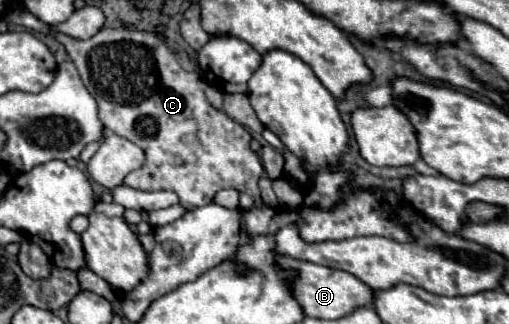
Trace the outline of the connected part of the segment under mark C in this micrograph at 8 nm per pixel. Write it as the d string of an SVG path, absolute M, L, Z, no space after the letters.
M101 29L97 35L93 35L91 39L85 39L85 41L79 41L79 39L73 39L73 37L61 35L61 33L51 33L51 35L53 35L57 41L61 41L61 43L65 45L65 49L67 49L71 61L75 63L75 67L77 67L77 71L79 71L79 75L81 75L81 81L83 81L85 89L93 95L93 99L97 99L99 119L101 119L103 127L109 129L109 131L113 131L113 133L117 133L117 135L121 135L121 137L125 137L125 139L129 139L131 143L137 143L137 145L145 151L145 155L147 155L145 165L143 165L141 169L129 173L129 175L125 177L123 185L133 187L133 189L139 189L139 191L159 191L159 189L175 191L175 193L179 195L179 201L181 201L181 205L183 205L185 209L193 209L193 207L209 205L209 203L213 203L213 197L215 197L217 191L221 191L221 189L229 189L229 187L239 189L239 191L243 191L243 193L249 193L249 195L257 201L255 205L263 205L263 201L261 201L261 197L259 197L259 189L257 189L257 181L259 181L259 177L263 175L263 165L261 165L259 157L257 157L257 155L251 151L251 147L249 147L249 141L251 141L249 131L247 131L241 123L233 121L233 119L227 117L223 111L217 111L215 107L211 107L211 105L207 103L207 99L205 99L205 87L207 87L207 81L205 81L203 73L181 69L181 65L179 65L175 53L173 53L173 51L171 51L171 49L169 49L169 47L167 47L167 45L155 35L155 33L147 33L147 31L129 31L129 29Z

